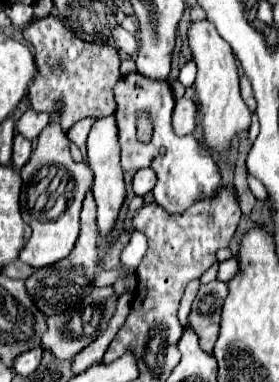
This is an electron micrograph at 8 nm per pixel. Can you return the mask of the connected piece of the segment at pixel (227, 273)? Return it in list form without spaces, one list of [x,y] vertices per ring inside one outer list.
[[[237,258],[225,260],[225,262],[221,262],[221,264],[219,264],[217,278],[219,278],[221,282],[229,282],[229,280],[237,274],[237,270],[239,270],[239,262],[237,262]]]

